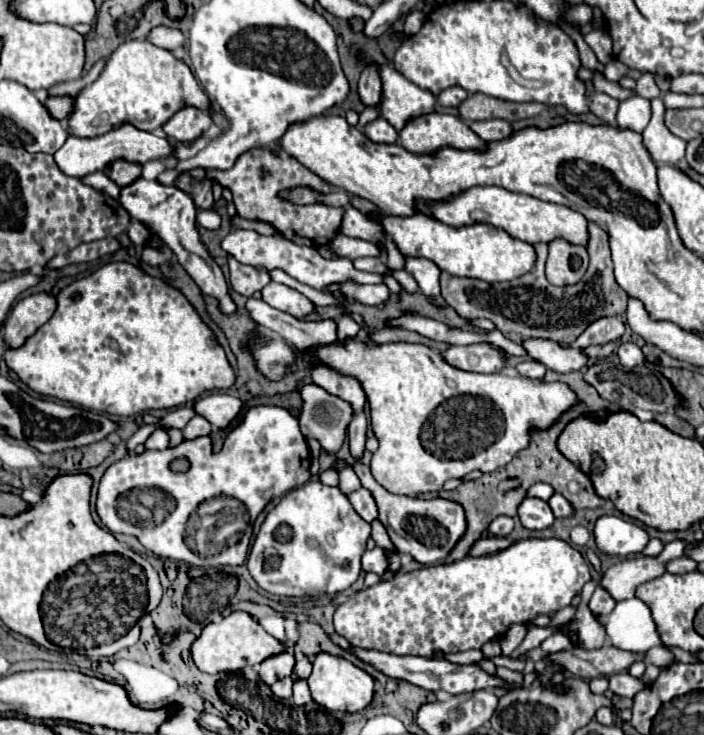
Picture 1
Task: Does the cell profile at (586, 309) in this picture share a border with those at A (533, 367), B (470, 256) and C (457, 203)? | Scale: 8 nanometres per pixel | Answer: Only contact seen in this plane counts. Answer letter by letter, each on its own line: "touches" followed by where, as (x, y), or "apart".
A: apart
B: touches (497, 281)
C: touches (588, 235)

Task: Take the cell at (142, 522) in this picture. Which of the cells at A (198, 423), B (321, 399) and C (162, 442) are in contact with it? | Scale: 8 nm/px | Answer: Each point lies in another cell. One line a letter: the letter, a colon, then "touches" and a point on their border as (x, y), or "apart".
A: touches (196, 437)
B: touches (300, 429)
C: touches (157, 449)

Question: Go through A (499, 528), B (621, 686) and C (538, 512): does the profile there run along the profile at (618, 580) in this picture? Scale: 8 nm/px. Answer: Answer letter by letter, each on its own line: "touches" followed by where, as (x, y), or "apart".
A: apart
B: apart
C: apart

